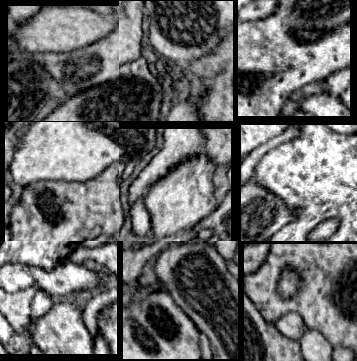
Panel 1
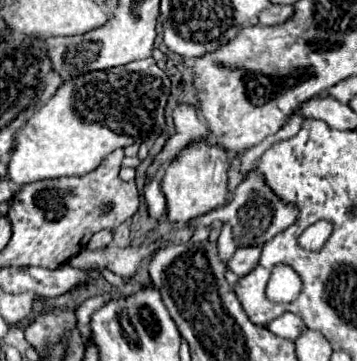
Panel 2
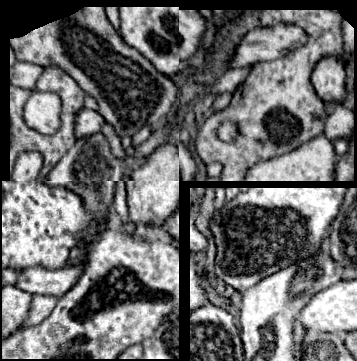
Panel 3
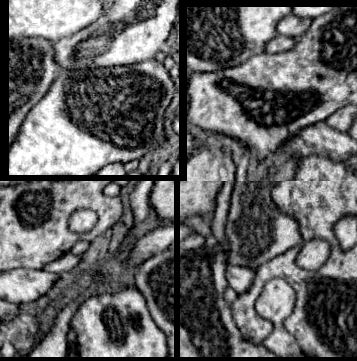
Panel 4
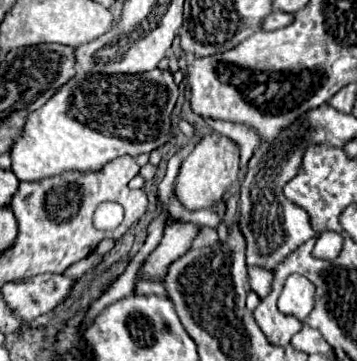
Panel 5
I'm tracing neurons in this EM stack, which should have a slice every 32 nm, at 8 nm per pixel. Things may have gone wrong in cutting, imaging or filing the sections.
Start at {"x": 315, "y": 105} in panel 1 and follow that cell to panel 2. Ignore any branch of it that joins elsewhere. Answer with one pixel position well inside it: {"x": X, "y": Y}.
{"x": 338, "y": 116}

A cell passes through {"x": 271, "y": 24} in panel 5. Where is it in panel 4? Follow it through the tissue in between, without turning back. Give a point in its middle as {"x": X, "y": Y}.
{"x": 280, "y": 44}

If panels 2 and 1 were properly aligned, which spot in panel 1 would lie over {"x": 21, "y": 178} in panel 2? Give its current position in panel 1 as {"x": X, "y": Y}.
{"x": 20, "y": 176}

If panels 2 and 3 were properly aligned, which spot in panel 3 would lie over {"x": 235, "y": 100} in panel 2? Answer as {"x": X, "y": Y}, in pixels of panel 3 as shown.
{"x": 139, "y": 266}

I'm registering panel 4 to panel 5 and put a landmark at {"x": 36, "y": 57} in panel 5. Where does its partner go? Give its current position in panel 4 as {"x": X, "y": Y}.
{"x": 19, "y": 51}

